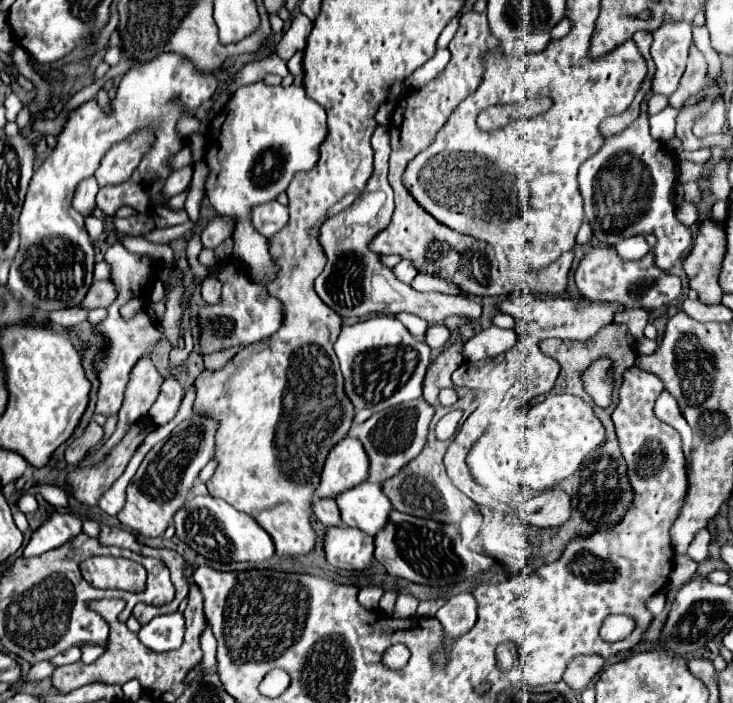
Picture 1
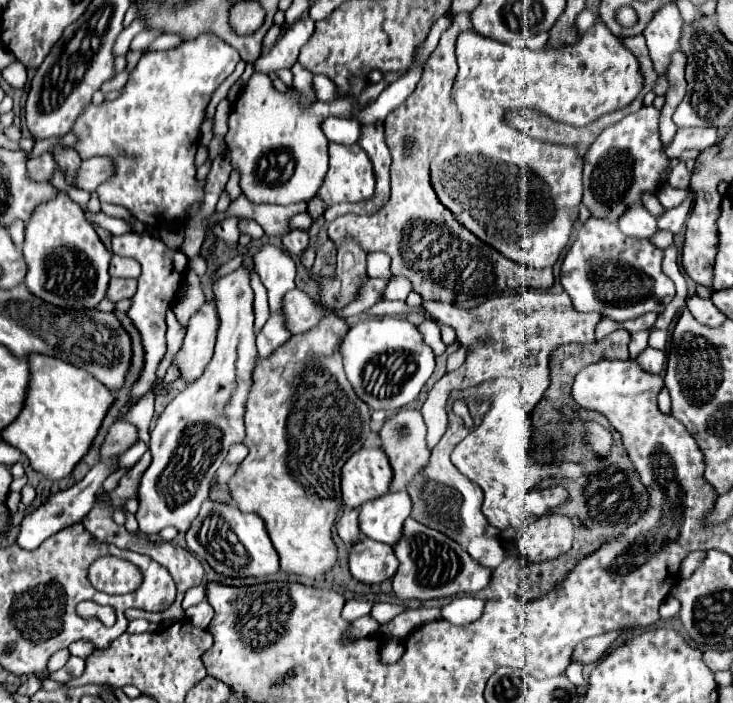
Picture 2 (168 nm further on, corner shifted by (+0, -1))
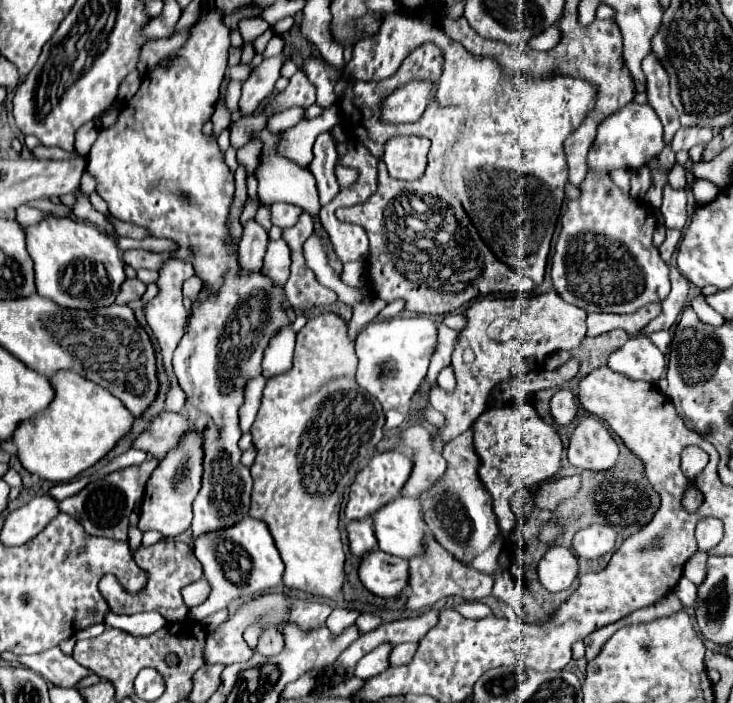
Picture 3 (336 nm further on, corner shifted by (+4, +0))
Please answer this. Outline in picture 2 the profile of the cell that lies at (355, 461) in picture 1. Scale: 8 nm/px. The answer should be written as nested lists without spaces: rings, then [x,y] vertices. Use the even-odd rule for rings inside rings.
[[[363,447],[341,469],[343,503],[349,509],[359,509],[365,501],[389,493],[391,479],[393,471],[385,451]]]

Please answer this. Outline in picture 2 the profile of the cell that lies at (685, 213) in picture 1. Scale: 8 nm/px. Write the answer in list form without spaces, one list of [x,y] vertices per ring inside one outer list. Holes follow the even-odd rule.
[[[643,193],[643,195],[641,195],[641,203],[645,205],[645,209],[647,209],[653,217],[657,217],[657,215],[663,215],[663,213],[665,213],[665,209],[659,205],[659,201],[657,201],[657,195],[655,195],[655,193]]]

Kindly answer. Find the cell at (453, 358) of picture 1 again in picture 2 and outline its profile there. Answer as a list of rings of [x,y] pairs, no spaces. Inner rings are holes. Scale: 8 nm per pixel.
[[[451,415],[449,431],[443,435],[439,445],[431,451],[429,465],[415,477],[415,481],[407,487],[411,499],[413,499],[413,513],[411,517],[419,523],[433,527],[435,531],[445,533],[447,537],[461,543],[461,547],[467,547],[471,537],[479,537],[485,533],[485,527],[489,525],[481,505],[483,505],[483,491],[471,483],[453,463],[451,463],[451,451],[459,441],[463,441],[471,433],[469,427],[465,427],[463,419],[457,415]]]

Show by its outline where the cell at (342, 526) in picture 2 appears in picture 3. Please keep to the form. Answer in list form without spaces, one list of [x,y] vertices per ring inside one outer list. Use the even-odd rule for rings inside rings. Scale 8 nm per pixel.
[[[369,518],[349,522],[349,524],[347,524],[347,536],[349,536],[351,552],[353,552],[355,556],[359,556],[359,558],[361,558],[363,554],[371,552],[371,550],[377,546]]]

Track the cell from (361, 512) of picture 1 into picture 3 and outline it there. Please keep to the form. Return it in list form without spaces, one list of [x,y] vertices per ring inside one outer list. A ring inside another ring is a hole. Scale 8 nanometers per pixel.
[[[399,496],[395,500],[391,500],[387,506],[381,506],[373,516],[373,530],[379,542],[379,548],[387,554],[399,556],[399,558],[411,558],[415,554],[423,552],[423,536],[427,532],[425,522],[421,518],[421,502],[419,498],[407,498],[407,496]]]

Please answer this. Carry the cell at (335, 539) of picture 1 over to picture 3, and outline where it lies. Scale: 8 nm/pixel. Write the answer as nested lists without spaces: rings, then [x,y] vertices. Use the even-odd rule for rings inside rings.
[[[371,550],[361,558],[359,580],[369,592],[381,598],[399,596],[407,586],[407,560],[383,554],[381,550]]]

